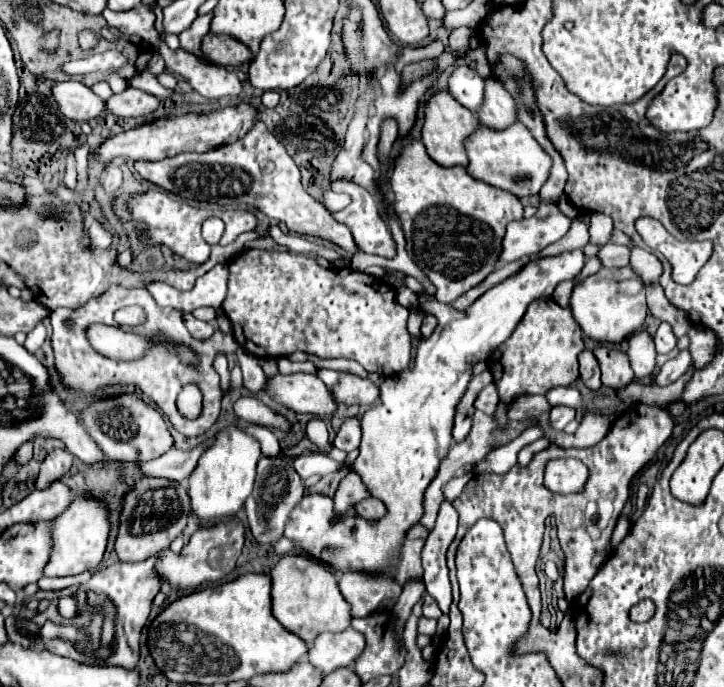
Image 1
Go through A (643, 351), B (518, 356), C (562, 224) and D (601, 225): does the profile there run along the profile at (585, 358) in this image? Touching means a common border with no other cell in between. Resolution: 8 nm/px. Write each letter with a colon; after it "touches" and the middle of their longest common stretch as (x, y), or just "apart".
A: apart
B: touches (578, 363)
C: apart
D: apart

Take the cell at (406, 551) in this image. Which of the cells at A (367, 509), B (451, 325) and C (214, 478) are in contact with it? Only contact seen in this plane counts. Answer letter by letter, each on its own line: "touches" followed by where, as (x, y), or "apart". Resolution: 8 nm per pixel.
A: apart
B: touches (398, 557)
C: apart

